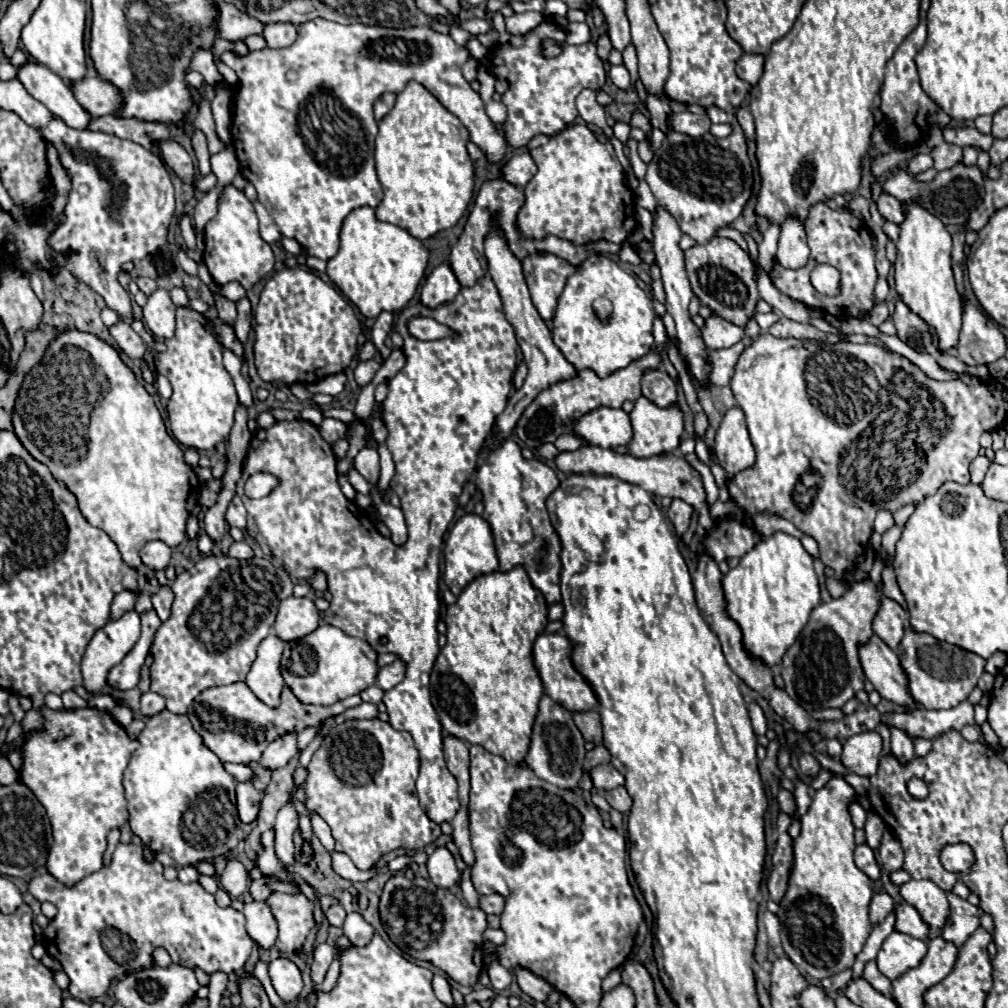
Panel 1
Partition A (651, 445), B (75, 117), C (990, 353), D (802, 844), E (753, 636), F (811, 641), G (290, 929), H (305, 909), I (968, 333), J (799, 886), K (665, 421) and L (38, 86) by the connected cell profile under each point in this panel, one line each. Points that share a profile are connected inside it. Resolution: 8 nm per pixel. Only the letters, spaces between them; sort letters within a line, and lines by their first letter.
A K
B L
C I
D J
E
F
G H

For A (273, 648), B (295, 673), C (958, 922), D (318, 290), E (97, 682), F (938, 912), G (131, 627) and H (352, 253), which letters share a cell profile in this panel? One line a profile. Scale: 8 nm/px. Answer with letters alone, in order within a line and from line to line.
A
B
C
D
E G
F
H

